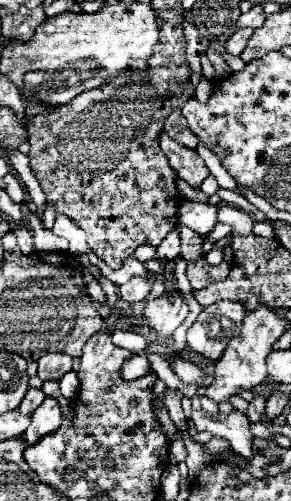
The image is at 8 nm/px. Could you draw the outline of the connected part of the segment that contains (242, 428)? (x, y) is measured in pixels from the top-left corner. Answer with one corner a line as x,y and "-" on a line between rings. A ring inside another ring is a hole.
194,396
192,398
192,422
198,432
208,430
214,436
226,438
236,454
240,454
244,458
252,456
254,436
250,432
250,420
244,414
240,414
240,412
232,412
232,414
204,412
200,408
200,398

